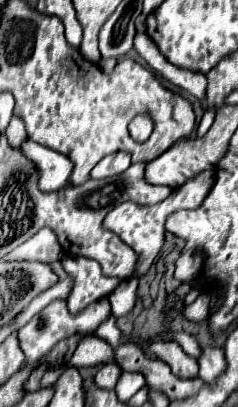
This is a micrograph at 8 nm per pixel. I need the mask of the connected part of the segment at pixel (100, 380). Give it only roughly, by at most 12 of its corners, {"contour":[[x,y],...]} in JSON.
{"contour":[[104,364],[94,382],[100,388],[114,388],[120,374],[118,366]]}

